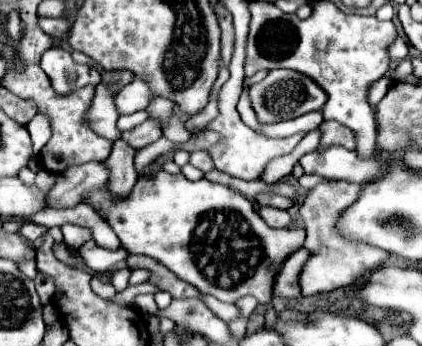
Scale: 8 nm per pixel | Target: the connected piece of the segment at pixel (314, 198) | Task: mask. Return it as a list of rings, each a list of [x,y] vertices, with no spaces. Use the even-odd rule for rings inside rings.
[[[322,181],[318,183],[304,199],[300,207],[300,217],[304,221],[304,227],[308,231],[304,247],[310,251],[310,257],[306,265],[300,271],[298,283],[302,289],[304,297],[318,295],[318,293],[328,293],[338,287],[346,287],[356,283],[358,279],[366,277],[368,273],[380,269],[384,261],[390,257],[388,251],[376,249],[376,247],[366,247],[364,243],[346,243],[342,235],[338,235],[336,221],[338,215],[358,199],[362,185],[360,183],[350,183],[350,181]]]

